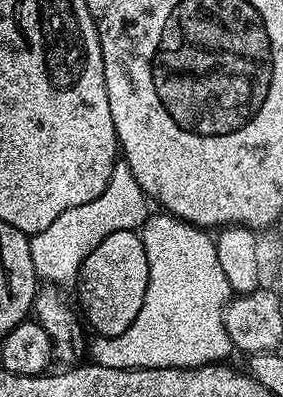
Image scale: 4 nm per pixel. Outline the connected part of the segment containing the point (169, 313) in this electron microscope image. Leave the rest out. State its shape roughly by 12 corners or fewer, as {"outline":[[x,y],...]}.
{"outline":[[115,164],[92,203],[30,237],[66,287],[108,235],[140,230],[149,271],[124,333],[91,362],[190,369],[234,348],[213,236]]}

